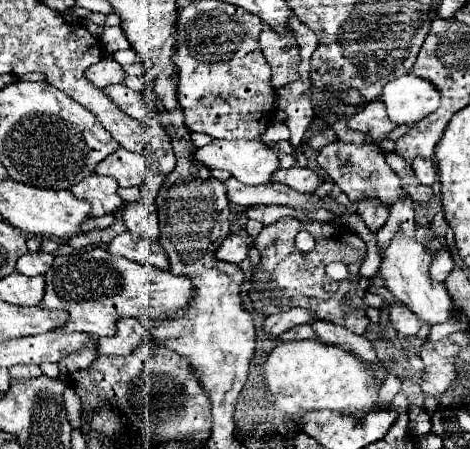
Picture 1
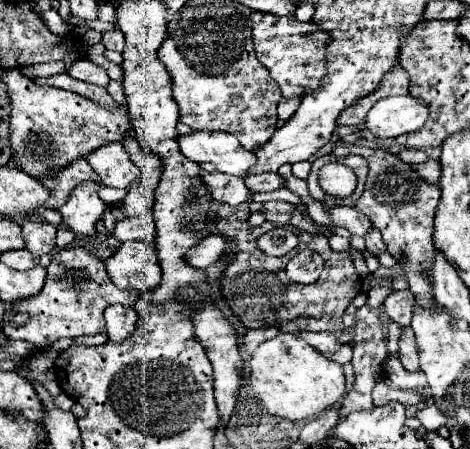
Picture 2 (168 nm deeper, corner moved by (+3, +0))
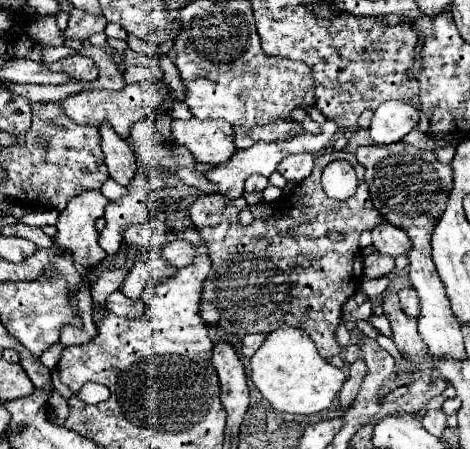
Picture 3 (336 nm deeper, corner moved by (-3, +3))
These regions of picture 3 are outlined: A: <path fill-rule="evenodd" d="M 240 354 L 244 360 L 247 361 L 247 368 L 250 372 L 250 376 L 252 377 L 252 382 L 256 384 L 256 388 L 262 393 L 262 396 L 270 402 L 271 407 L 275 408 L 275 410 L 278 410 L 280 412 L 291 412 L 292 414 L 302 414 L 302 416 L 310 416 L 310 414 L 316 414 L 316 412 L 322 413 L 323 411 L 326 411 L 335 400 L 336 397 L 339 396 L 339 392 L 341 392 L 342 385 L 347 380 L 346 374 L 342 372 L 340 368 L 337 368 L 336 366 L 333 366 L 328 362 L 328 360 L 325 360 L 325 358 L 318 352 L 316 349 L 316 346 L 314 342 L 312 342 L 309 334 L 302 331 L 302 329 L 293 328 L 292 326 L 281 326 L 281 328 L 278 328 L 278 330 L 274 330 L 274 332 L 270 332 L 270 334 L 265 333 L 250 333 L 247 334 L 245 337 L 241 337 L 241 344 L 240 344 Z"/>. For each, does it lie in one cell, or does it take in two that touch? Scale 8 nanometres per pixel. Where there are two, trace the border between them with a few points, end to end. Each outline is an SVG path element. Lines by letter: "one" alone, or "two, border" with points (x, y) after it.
A: two, border (267, 335), (256, 351), (246, 360)

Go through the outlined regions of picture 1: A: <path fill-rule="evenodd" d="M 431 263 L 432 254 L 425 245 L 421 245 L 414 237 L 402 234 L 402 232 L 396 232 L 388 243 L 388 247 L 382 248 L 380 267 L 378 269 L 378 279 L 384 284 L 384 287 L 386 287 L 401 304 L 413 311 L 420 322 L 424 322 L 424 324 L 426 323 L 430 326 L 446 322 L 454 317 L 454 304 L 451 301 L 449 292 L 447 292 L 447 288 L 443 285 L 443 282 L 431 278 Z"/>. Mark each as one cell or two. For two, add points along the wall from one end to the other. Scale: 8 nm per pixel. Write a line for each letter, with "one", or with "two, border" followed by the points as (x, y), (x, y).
A: one

